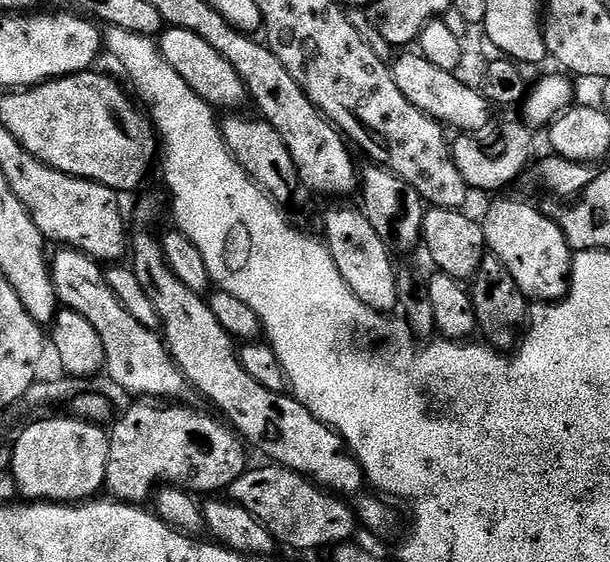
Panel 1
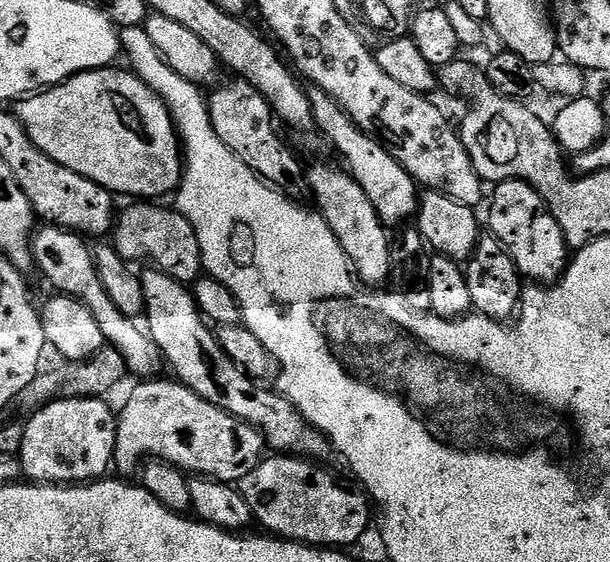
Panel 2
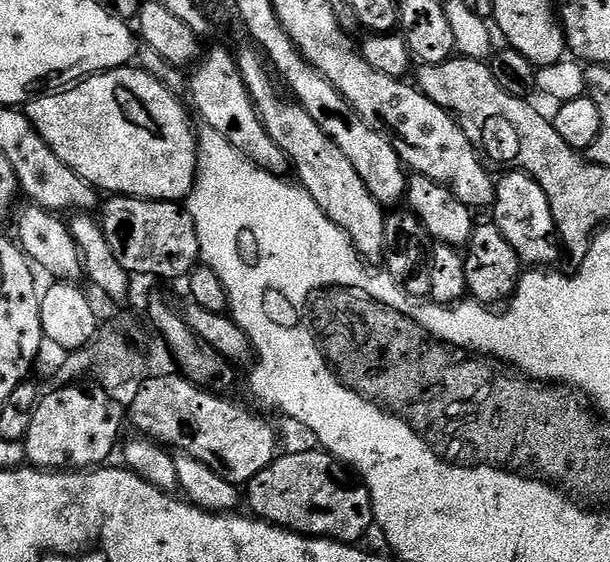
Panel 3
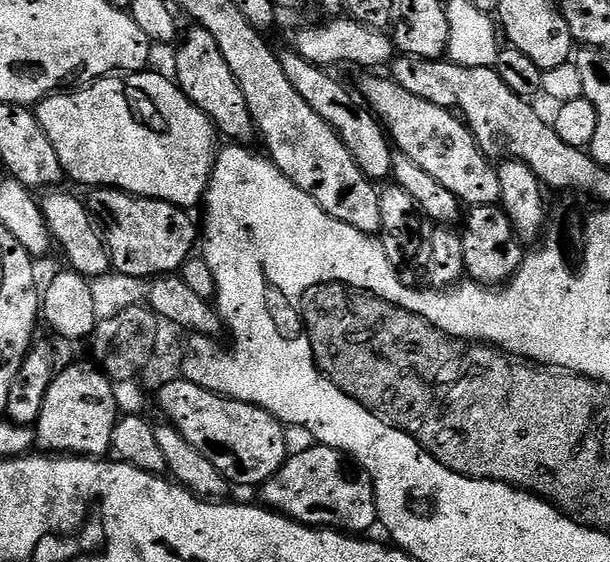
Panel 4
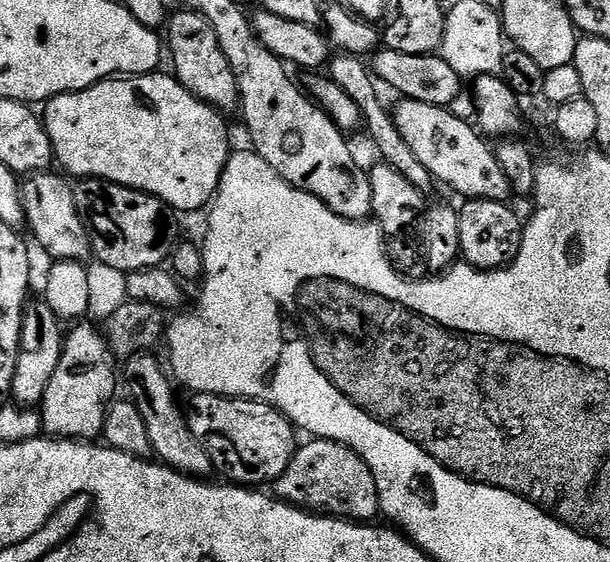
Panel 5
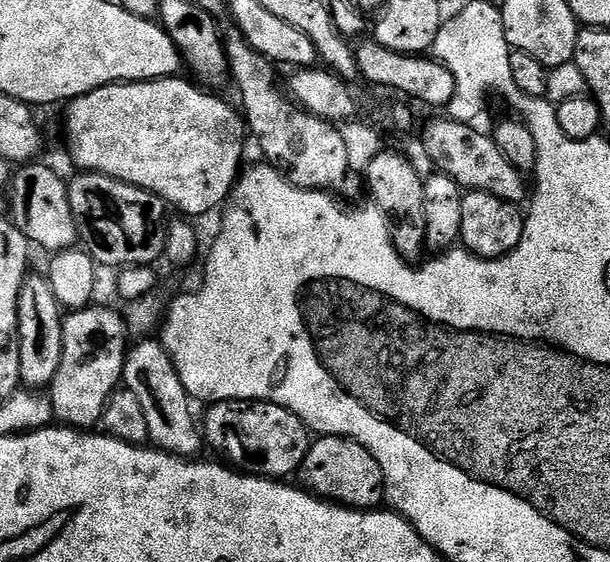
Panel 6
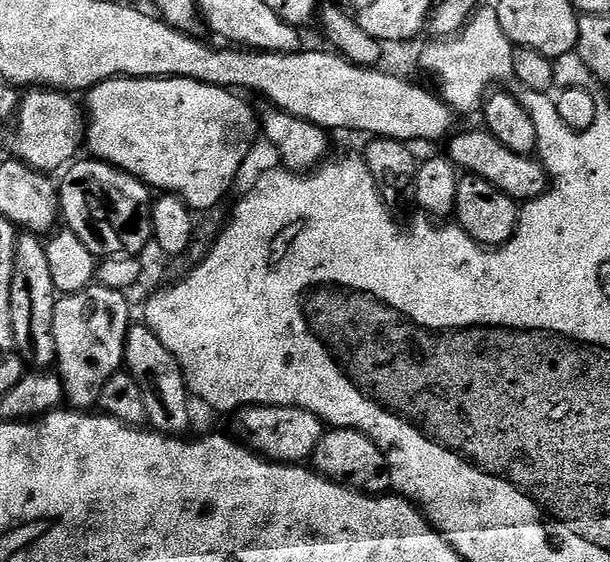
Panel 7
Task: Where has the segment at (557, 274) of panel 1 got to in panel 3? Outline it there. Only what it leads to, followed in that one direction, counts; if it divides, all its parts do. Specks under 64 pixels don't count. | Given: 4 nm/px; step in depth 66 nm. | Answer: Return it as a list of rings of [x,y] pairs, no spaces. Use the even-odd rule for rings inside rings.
[[[508,170],[504,177],[496,180],[496,197],[490,209],[491,219],[496,221],[498,230],[514,246],[518,258],[528,266],[552,266],[562,256],[560,241],[556,235],[554,214],[550,210],[550,202],[546,198],[546,190],[538,186],[533,176],[525,172]]]

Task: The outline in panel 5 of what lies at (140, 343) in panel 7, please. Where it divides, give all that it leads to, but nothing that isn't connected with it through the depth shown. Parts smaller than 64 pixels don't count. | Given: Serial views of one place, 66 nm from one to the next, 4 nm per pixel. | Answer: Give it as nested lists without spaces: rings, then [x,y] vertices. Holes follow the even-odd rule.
[[[154,355],[132,356],[126,360],[122,368],[123,379],[125,376],[129,380],[128,388],[132,391],[129,392],[130,399],[138,406],[138,411],[146,422],[146,431],[150,434],[152,456],[159,463],[167,464],[169,468],[174,468],[177,472],[184,473],[185,476],[211,477],[214,469],[210,462],[210,454],[206,454],[206,450],[202,450],[202,442],[194,438],[188,425],[185,409],[176,401],[177,389],[165,365],[163,363],[160,365],[152,356]]]

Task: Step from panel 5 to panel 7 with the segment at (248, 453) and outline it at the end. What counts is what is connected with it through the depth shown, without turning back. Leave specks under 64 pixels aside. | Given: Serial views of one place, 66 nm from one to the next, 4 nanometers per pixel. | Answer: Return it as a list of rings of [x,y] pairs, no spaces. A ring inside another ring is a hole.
[[[253,404],[251,408],[241,408],[235,413],[235,435],[257,456],[274,464],[303,465],[311,457],[324,436],[326,425],[312,412],[294,406],[274,406],[273,404]]]

